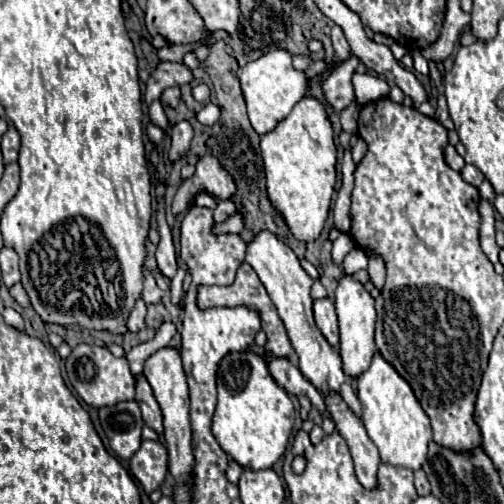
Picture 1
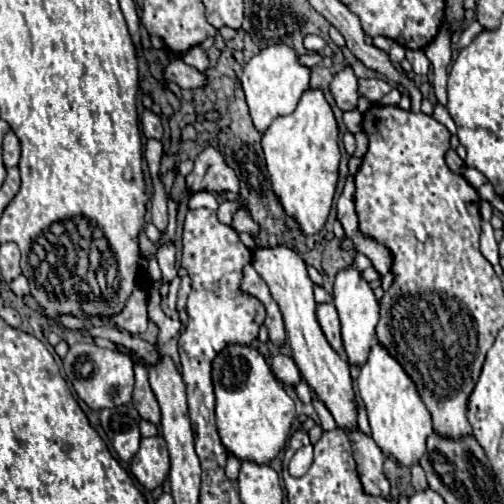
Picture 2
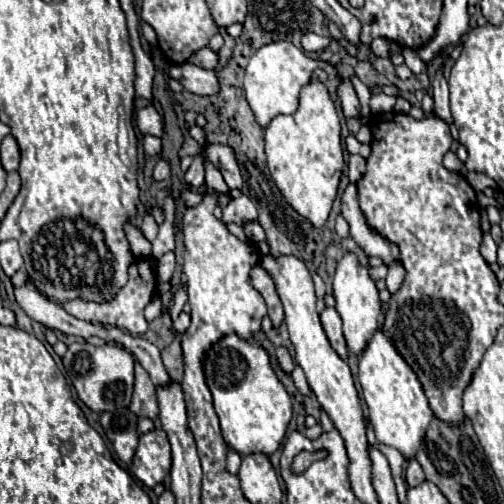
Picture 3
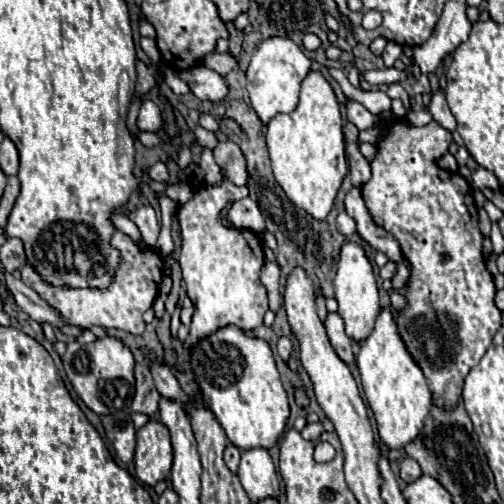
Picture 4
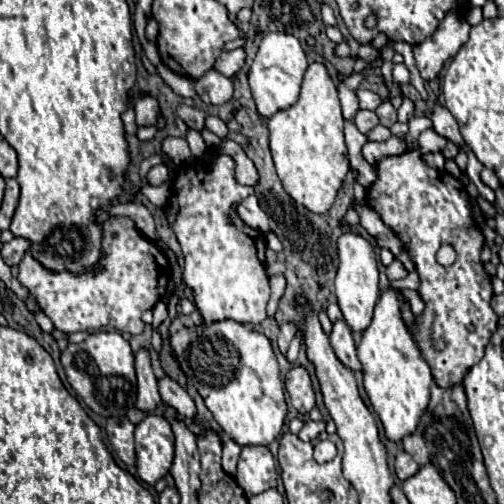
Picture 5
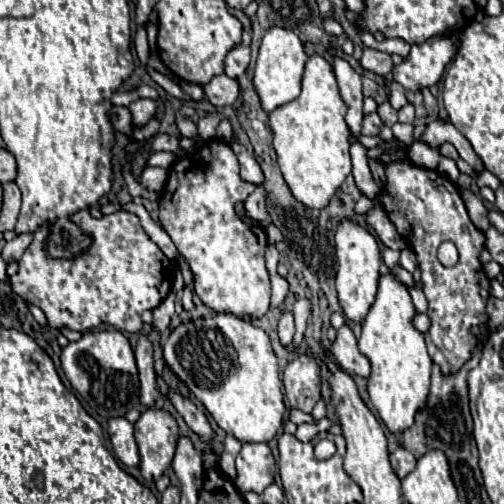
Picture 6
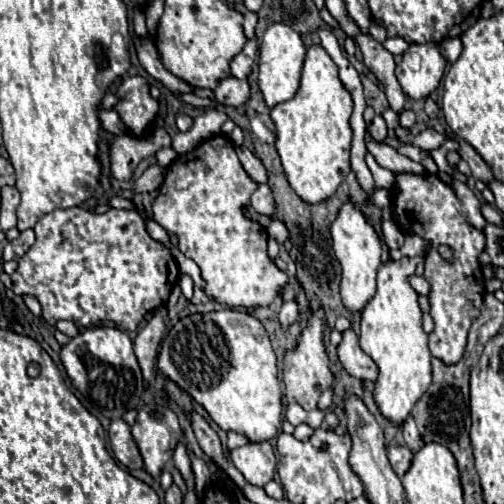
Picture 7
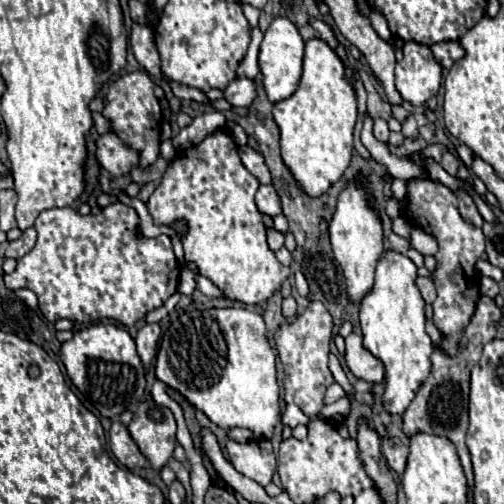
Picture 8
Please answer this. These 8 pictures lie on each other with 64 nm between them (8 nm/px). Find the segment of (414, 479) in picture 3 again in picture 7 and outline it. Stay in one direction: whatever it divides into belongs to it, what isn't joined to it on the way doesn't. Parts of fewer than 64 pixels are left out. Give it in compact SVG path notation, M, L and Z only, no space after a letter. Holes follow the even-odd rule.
M386 446L386 452L388 452L388 460L390 460L390 466L392 470L398 474L398 478L402 478L406 474L406 470L410 468L410 460L412 460L412 450L406 448L406 446Z

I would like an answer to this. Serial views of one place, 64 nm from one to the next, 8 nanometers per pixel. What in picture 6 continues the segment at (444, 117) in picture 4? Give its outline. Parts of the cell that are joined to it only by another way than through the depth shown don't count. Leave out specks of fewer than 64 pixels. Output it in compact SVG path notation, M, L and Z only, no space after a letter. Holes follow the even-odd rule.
M442 120L432 122L430 126L426 126L426 130L422 132L422 136L416 138L416 140L422 142L422 144L428 144L432 150L438 150L444 142L450 142L458 150L460 158L466 160L474 168L476 174L484 172L484 164L480 164L480 158L476 156L474 148L468 144L466 136L462 136L450 122L442 122Z

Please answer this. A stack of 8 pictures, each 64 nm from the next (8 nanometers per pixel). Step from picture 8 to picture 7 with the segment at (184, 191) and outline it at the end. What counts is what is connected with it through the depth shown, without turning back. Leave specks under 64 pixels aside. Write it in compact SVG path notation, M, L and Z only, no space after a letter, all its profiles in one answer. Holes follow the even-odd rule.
M214 136L192 152L178 156L166 170L168 172L164 174L158 196L152 202L154 222L158 222L168 232L174 232L180 240L180 252L200 266L202 278L206 280L206 294L228 306L258 308L270 304L286 284L288 274L280 270L268 256L264 228L244 214L244 208L250 206L250 196L258 184L244 172L232 142L224 136Z

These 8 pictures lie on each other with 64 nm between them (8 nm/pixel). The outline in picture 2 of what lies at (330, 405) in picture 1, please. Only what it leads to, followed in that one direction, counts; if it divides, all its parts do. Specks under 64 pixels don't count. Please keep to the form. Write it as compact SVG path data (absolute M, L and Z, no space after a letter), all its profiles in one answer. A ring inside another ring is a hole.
M360 430L348 432L348 438L352 442L354 460L358 466L362 486L372 496L388 498L390 496L390 480L384 472L384 462L386 462L384 452L380 452L376 442L372 438L368 438L366 434L362 434Z

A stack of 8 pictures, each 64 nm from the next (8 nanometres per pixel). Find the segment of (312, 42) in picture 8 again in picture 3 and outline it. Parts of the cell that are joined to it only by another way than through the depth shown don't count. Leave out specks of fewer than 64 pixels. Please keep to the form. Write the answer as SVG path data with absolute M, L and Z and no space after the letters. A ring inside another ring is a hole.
M310 80L300 92L298 110L290 116L276 116L268 124L264 140L270 174L288 204L314 226L322 226L328 220L344 170L340 118L328 88L320 80Z

